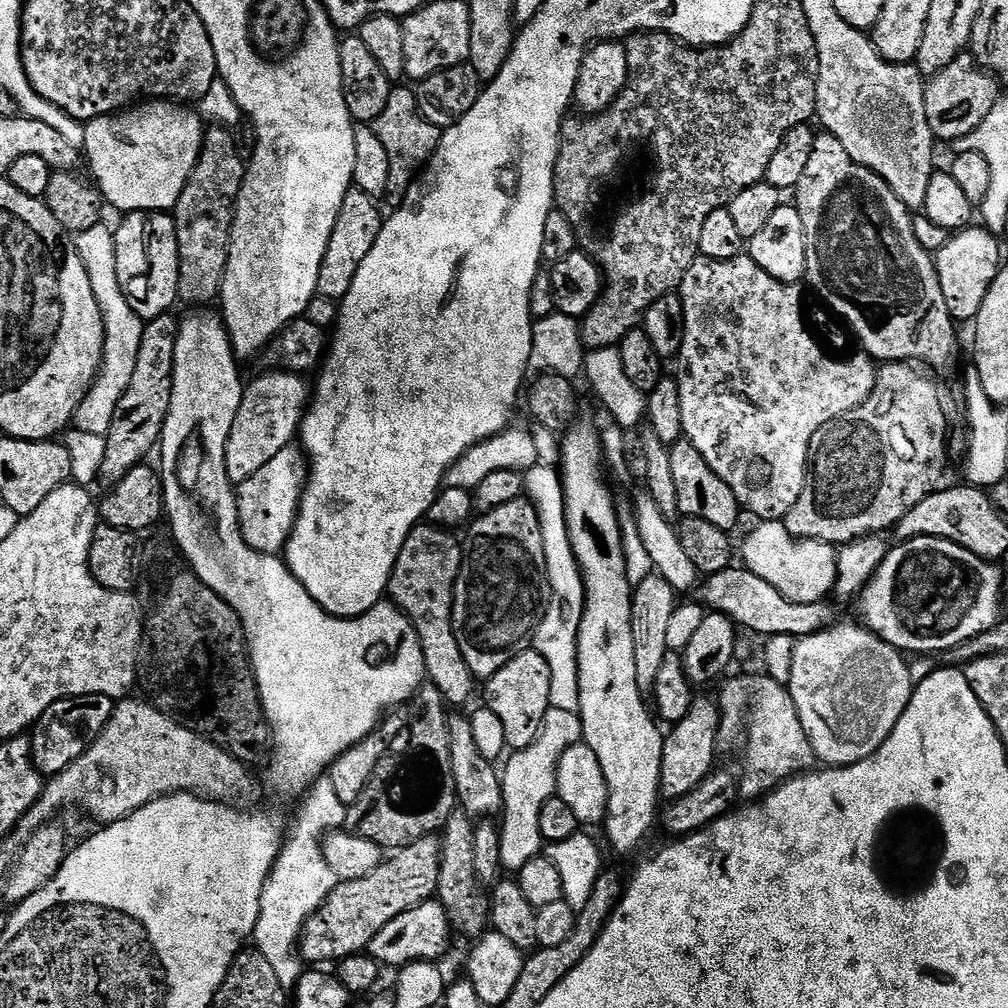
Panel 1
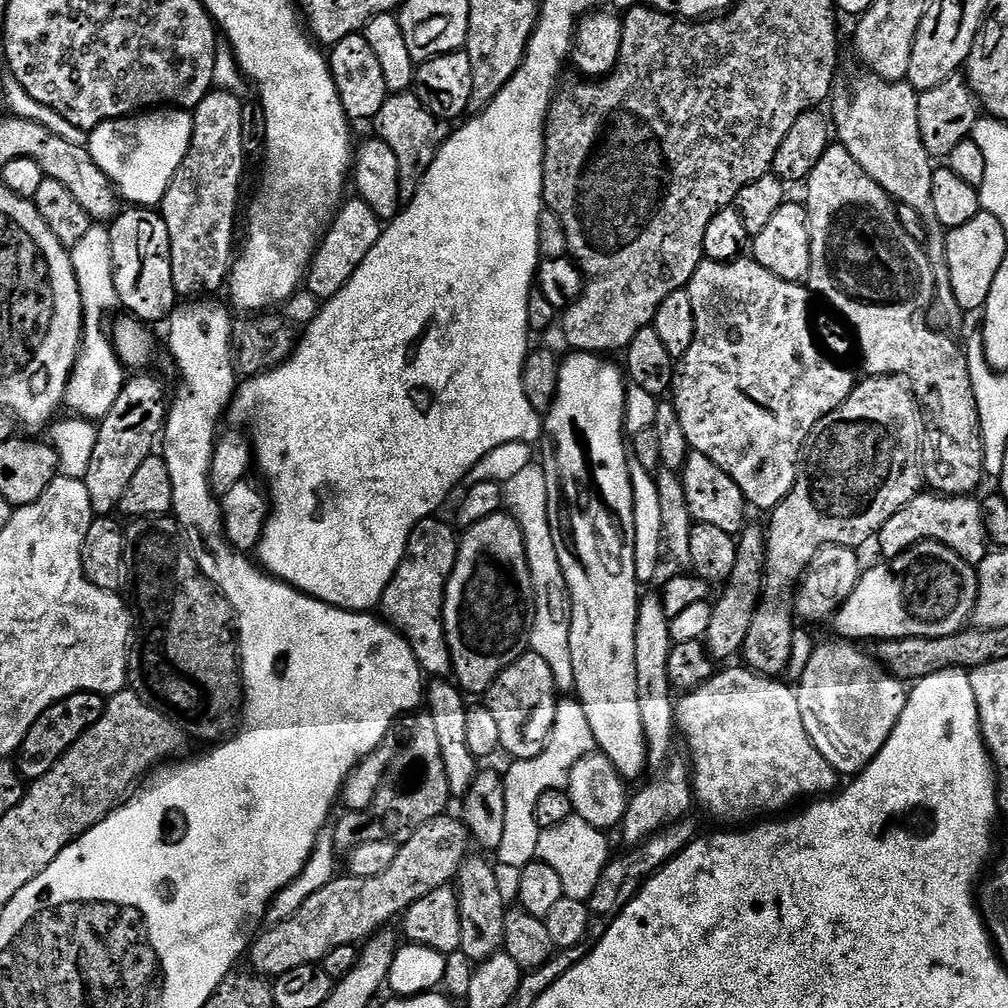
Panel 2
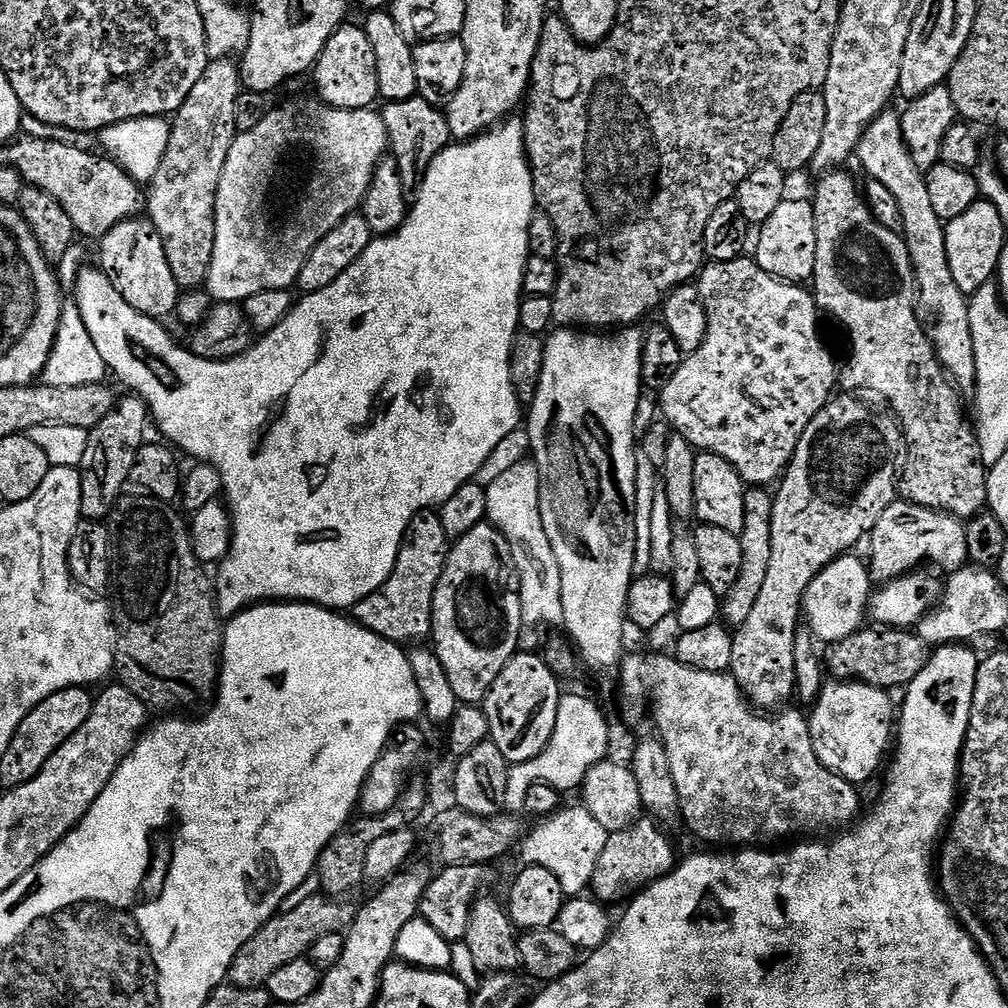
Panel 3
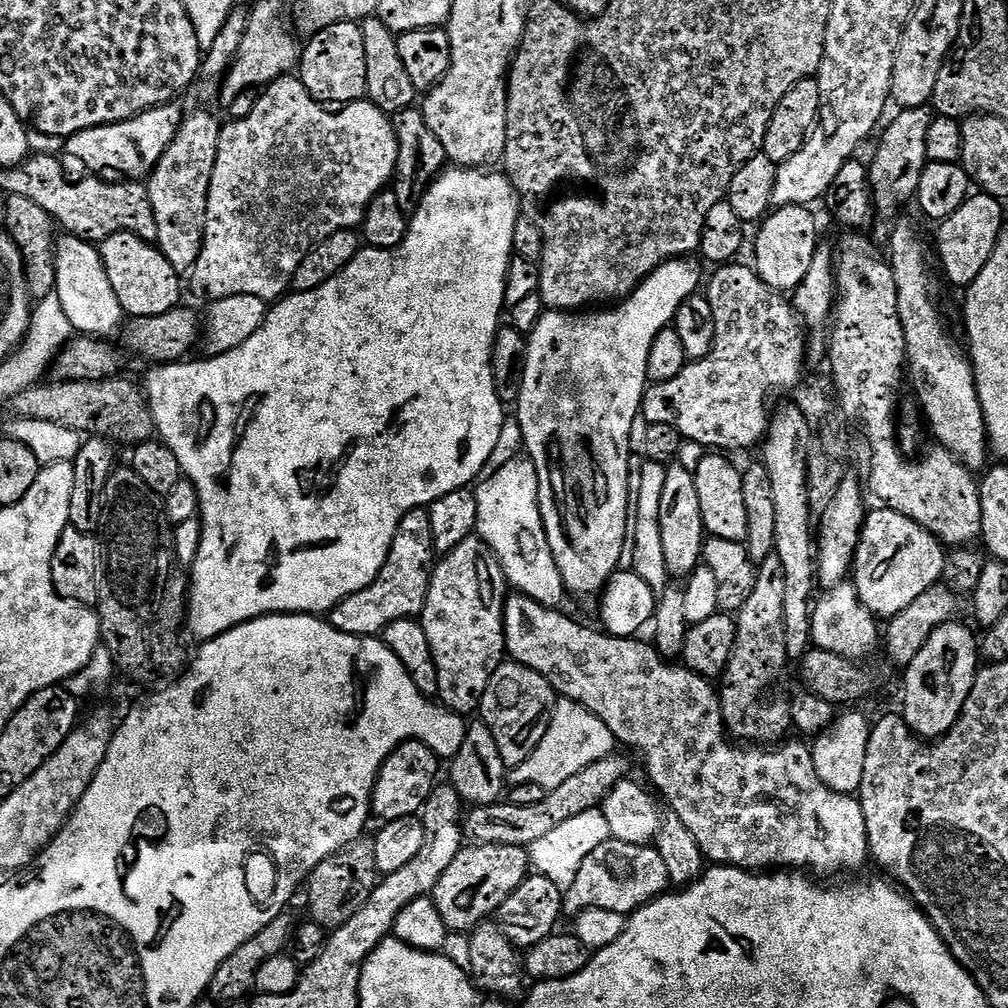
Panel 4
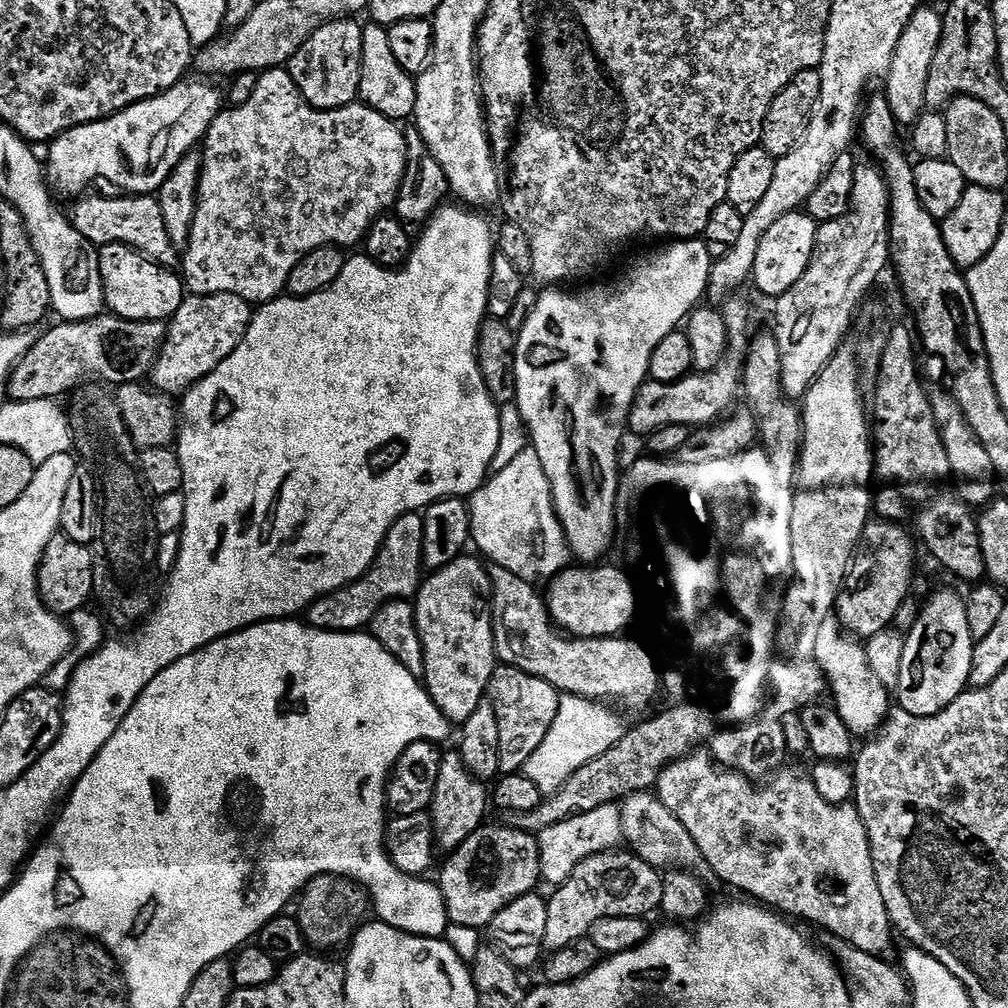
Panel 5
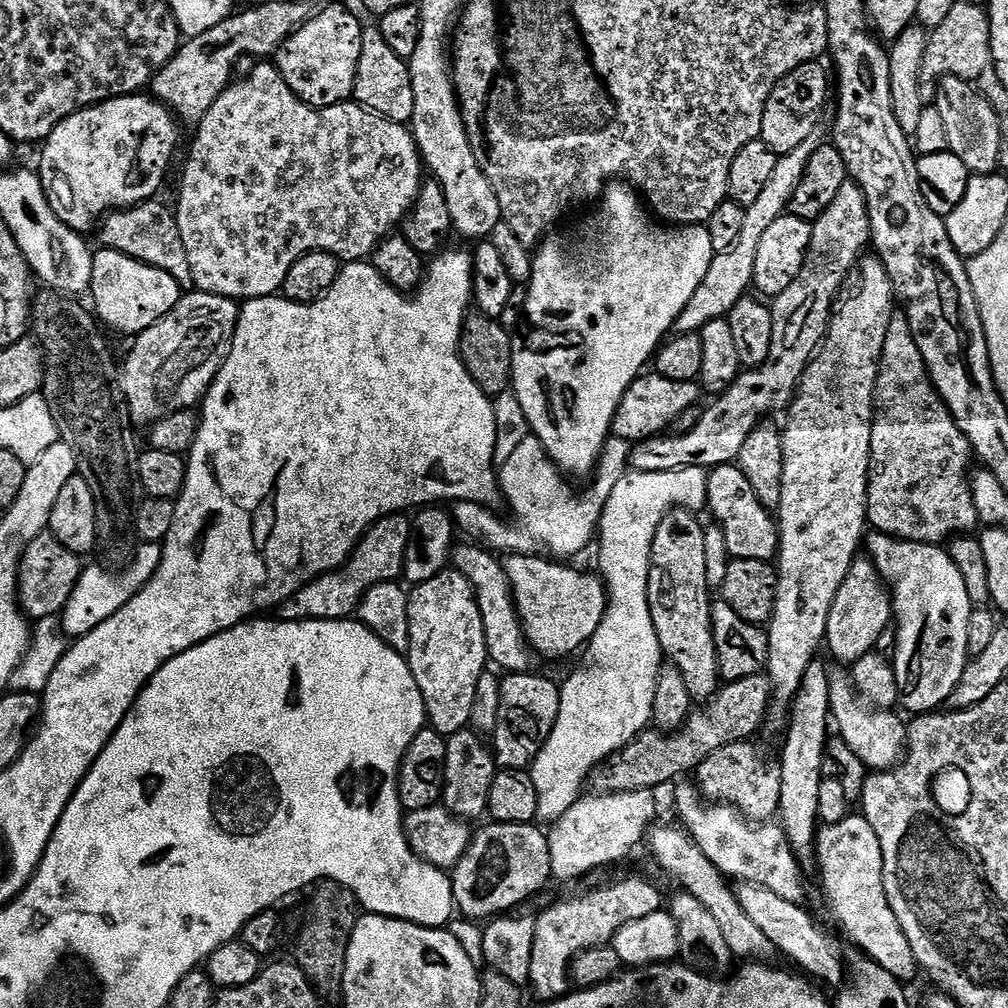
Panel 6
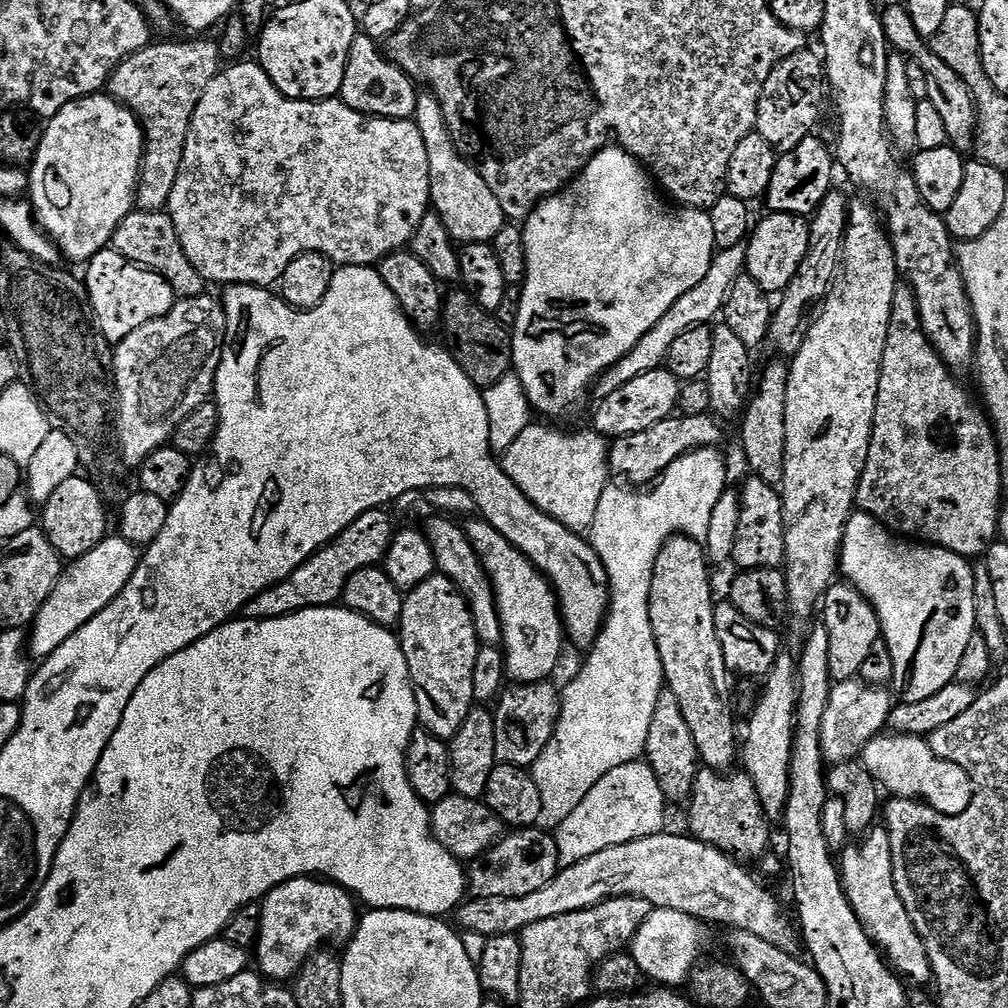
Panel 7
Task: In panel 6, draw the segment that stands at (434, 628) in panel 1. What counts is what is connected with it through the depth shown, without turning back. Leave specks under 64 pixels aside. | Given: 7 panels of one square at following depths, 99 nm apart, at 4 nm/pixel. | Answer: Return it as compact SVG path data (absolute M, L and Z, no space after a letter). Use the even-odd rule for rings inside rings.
M407 515L383 516L352 551L352 556L344 567L334 572L324 572L312 580L302 590L298 590L285 604L280 605L280 620L346 620L359 609L360 602L370 586L382 582L399 581L404 574L406 546L410 542L412 521Z

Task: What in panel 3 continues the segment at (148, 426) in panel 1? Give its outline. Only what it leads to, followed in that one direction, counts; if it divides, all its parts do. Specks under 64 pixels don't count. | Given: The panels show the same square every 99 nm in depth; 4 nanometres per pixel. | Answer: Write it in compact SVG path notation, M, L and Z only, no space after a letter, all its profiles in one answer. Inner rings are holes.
M128 394L125 397L125 400L121 404L119 401L113 407L112 413L88 434L88 449L78 469L84 491L82 516L85 521L100 520L103 516L113 515L125 491L124 483L127 485L131 481L136 459L146 443L144 435L148 432L148 424L150 428L148 407L135 394Z

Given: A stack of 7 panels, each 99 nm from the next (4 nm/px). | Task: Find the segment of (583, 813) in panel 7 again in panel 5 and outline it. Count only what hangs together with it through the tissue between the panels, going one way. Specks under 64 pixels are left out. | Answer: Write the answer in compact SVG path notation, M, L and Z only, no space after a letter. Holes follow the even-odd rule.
M620 804L598 806L598 810L590 810L590 814L578 814L566 822L558 822L539 833L538 839L540 841L540 875L543 883L552 884L551 886L565 884L570 874L574 874L576 867L586 858L621 847L624 831Z

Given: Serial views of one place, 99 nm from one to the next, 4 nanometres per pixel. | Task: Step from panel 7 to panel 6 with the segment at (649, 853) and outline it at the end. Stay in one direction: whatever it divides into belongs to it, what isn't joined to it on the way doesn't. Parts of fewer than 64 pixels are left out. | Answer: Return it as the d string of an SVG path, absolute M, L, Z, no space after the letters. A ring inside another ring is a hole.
M740 882L735 885L734 891L740 899L742 910L746 910L747 916L750 917L750 922L754 922L754 926L758 926L762 934L766 934L777 953L789 956L801 973L807 974L813 981L821 980L824 984L840 986L845 983L845 953L840 953L839 946L832 944L831 938L820 929L819 922L804 909L804 906L786 902L786 898L778 898L778 894L766 890L766 886L757 884Z

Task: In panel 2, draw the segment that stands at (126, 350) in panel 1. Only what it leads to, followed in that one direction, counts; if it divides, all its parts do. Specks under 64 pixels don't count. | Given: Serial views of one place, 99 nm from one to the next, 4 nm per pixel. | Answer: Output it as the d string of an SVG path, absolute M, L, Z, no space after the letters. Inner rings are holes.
M94 224L70 251L75 276L78 278L79 296L82 298L85 335L81 337L79 357L67 382L64 404L73 411L73 415L98 422L118 400L126 379L126 369L117 358L107 329L104 330L104 312L112 312L121 305L114 285L110 230L105 225Z

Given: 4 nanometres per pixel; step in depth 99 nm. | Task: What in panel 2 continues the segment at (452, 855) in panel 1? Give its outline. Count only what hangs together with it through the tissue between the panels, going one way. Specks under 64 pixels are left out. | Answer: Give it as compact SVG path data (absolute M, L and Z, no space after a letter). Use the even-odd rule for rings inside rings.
M480 854L469 855L468 859L462 862L454 881L462 922L460 952L466 959L472 960L471 962L488 960L503 949L506 914L510 910L509 905L504 905L504 892L500 889L500 880L496 877L495 870L492 869L493 861L483 855L476 855Z

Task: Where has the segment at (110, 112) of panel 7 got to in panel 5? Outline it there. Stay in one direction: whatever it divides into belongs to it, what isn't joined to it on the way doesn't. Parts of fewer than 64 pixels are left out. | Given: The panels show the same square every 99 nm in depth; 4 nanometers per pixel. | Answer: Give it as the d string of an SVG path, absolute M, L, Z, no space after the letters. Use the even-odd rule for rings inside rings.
M185 78L170 90L159 92L148 100L131 104L121 112L105 120L95 120L89 124L79 124L61 132L55 140L47 145L46 179L53 193L61 192L64 196L79 197L89 191L88 183L91 180L117 180L123 191L128 194L156 194L166 182L166 178L185 155L191 153L208 135L214 118L225 107L226 96L223 91L215 88L213 81L208 78Z

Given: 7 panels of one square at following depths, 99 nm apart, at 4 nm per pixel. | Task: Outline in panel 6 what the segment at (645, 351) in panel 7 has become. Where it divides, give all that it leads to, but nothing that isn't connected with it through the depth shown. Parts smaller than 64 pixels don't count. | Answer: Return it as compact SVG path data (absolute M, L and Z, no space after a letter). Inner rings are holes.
M815 139L802 142L794 150L781 155L774 166L774 175L767 180L762 194L748 208L744 209L746 219L742 221L742 230L738 234L738 242L730 246L724 252L717 252L710 262L710 270L706 270L706 278L702 278L702 286L694 290L694 298L686 302L682 314L674 325L677 333L699 332L706 322L722 320L734 309L734 306L744 296L749 295L753 287L754 278L754 258L758 258L758 242L762 242L762 234L766 234L770 222L774 222L778 217L785 215L788 202L798 182L802 182L802 174L808 165L808 159L814 154L818 147Z

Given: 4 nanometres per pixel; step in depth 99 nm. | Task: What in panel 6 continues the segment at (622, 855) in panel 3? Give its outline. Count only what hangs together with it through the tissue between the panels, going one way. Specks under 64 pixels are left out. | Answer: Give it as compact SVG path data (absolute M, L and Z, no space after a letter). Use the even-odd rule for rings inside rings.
M628 876L617 884L604 884L601 888L592 888L581 896L572 896L569 900L560 900L552 904L541 916L535 917L534 950L530 954L530 978L528 984L532 992L541 1002L556 1000L566 996L570 991L570 965L576 953L585 952L587 948L597 948L599 944L608 944L616 932L626 926L626 922L646 918L650 914L661 911L660 892L648 880L640 876Z

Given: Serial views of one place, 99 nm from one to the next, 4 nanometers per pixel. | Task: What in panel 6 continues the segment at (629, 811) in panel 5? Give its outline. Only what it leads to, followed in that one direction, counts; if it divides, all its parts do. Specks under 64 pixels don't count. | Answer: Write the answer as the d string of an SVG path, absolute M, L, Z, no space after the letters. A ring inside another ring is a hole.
M656 826L649 831L646 844L652 847L653 858L681 883L683 891L694 894L694 898L698 898L698 902L702 902L702 906L706 906L706 910L714 914L722 934L726 934L726 946L730 946L733 957L768 958L768 955L773 955L771 942L766 938L766 934L762 934L762 930L758 930L758 926L754 926L754 922L750 922L746 910L742 910L740 899L736 897L733 885L716 869L714 862L710 862L706 854L702 854L702 850L692 841L691 835L685 832L683 827L675 827Z

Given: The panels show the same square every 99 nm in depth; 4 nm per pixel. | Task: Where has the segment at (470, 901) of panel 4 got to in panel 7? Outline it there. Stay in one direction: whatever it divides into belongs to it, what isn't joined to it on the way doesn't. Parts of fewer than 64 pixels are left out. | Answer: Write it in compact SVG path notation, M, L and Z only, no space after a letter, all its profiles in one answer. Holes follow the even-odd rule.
M539 826L512 830L471 861L466 872L468 888L473 897L522 898L534 894L534 890L542 890L561 867L556 838L551 831Z

